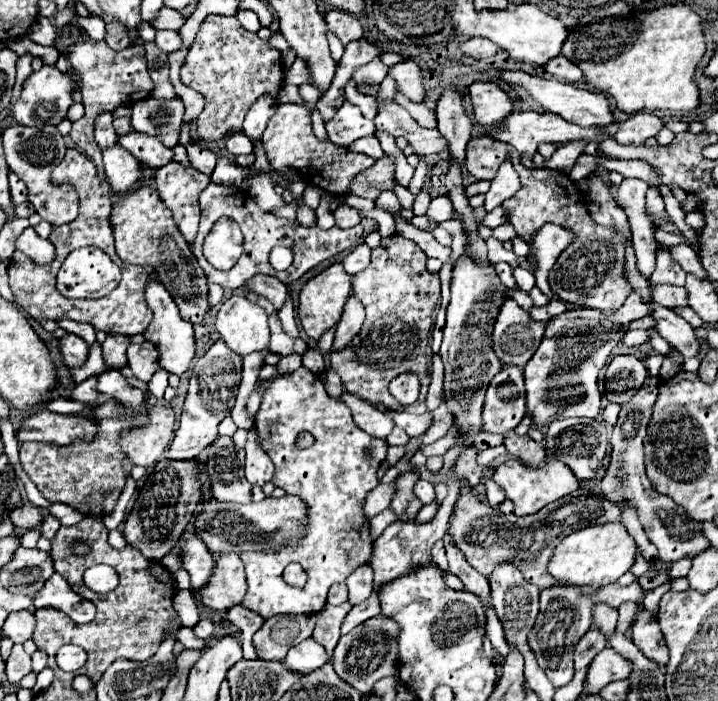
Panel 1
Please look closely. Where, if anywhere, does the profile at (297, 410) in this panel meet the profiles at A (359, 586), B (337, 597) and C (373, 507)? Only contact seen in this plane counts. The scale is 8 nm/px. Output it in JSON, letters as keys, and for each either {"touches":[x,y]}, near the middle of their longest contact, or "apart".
{"A":{"touches":[354,569]},"B":{"touches":[330,587]},"C":{"touches":[364,501]}}

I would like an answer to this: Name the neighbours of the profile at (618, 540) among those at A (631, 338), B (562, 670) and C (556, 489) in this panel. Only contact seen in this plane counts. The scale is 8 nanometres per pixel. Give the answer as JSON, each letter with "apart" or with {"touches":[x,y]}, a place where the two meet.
{"A":"apart","B":{"touches":[591,588]},"C":"apart"}

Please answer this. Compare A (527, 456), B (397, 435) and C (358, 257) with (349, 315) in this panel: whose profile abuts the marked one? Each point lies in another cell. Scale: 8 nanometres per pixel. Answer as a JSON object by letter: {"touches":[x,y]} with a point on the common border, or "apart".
{"A":"apart","B":"apart","C":"apart"}

